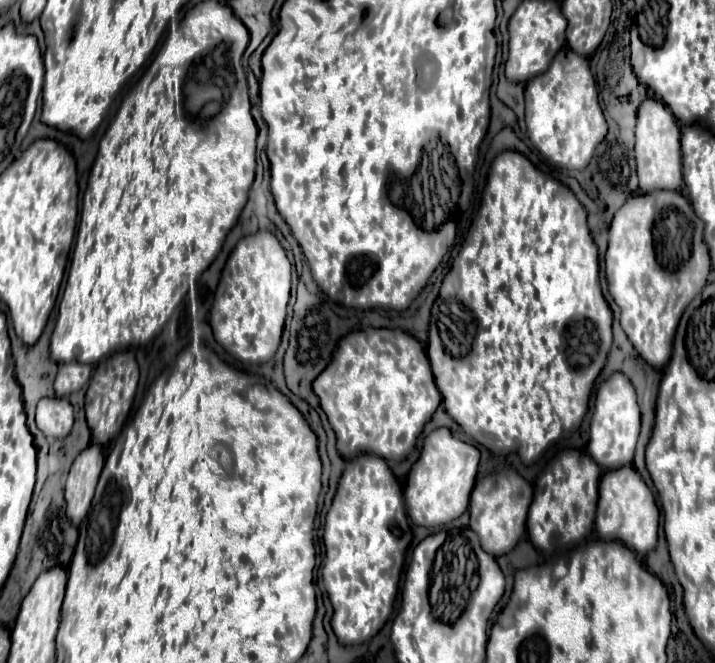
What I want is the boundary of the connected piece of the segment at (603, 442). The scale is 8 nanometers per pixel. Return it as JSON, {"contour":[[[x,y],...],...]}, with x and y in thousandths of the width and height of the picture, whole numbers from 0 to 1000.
{"contour":[[[859,564],[836,585],[834,594],[834,615],[825,640],[822,685],[845,712],[884,703],[892,655],[895,655],[895,615],[890,606],[890,588],[873,564]]]}

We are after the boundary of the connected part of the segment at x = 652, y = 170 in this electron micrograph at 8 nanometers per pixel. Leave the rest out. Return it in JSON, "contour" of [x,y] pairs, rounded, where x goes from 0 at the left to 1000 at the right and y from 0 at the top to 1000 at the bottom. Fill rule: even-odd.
{"contour":[[[903,148],[892,166],[890,184],[890,262],[895,290],[954,287],[954,229],[951,190],[940,169],[917,148]]]}

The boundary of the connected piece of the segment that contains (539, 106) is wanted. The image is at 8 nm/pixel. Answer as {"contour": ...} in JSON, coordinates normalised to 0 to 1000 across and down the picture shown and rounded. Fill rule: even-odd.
{"contour":[[[789,72],[761,112],[736,127],[736,187],[744,217],[769,244],[794,256],[817,256],[825,247],[850,193],[820,87]]]}

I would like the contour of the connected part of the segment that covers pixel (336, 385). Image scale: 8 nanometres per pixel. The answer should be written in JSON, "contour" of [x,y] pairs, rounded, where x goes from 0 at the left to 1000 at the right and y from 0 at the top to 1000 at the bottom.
{"contour":[[[503,498],[476,513],[464,546],[439,573],[448,615],[470,652],[478,691],[523,685],[534,694],[568,694],[618,606],[590,519],[562,498]]]}

